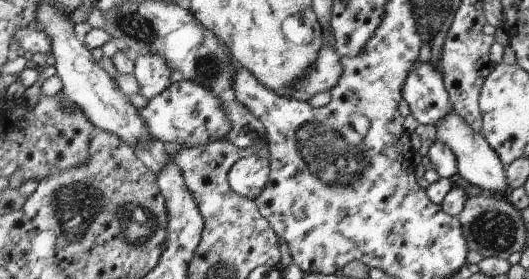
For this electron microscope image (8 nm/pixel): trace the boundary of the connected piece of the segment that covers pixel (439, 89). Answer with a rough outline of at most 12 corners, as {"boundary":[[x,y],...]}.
{"boundary":[[415,61],[401,87],[421,124],[451,111],[439,67]]}

